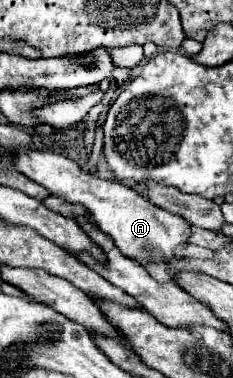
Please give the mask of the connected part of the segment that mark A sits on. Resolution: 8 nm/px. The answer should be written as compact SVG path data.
M31 147L17 149L17 171L29 177L31 181L43 185L51 195L67 201L79 203L87 209L93 223L113 239L115 247L129 259L137 261L139 265L147 263L169 263L177 259L175 249L179 245L189 243L191 225L177 217L177 213L169 213L157 205L153 205L147 197L139 195L135 189L109 179L99 179L97 175L89 175L77 167L71 159L51 153L51 151L37 151Z

